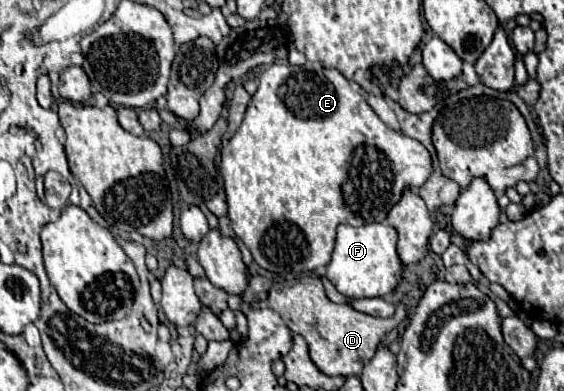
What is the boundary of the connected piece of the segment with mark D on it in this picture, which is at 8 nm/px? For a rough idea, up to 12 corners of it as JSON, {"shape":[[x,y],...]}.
{"shape":[[318,277],[274,283],[271,308],[324,375],[358,375],[406,318],[332,303]]}

